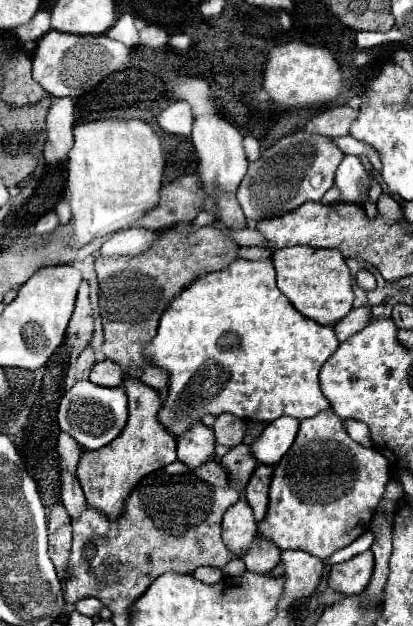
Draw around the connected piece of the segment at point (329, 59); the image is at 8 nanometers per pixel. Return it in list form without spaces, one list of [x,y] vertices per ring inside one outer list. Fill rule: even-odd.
[[[285,42],[275,46],[265,68],[265,90],[271,100],[283,108],[301,108],[315,102],[331,102],[341,90],[341,70],[327,48],[309,46],[305,42]]]

